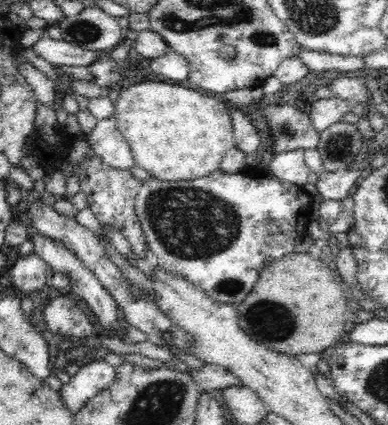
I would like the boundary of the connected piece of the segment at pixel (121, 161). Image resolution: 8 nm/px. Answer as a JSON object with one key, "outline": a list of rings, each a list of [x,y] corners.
{"outline":[[[114,116],[99,120],[87,139],[95,156],[109,167],[130,171],[136,166],[129,144],[120,134],[118,121]]]}

